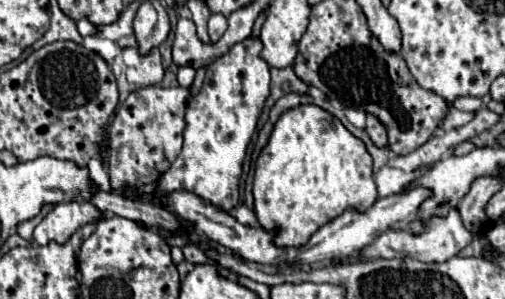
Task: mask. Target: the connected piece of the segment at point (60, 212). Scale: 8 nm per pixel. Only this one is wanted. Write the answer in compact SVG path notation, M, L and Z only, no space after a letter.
M86 201L58 203L34 229L34 241L38 245L66 243L82 225L97 218L100 210Z

